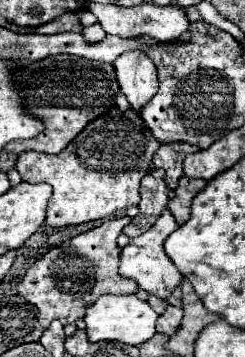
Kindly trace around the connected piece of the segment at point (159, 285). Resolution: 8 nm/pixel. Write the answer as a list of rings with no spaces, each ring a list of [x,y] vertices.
[[[165,209],[159,219],[155,221],[155,225],[151,229],[147,229],[143,235],[135,237],[129,241],[129,245],[125,245],[121,249],[121,265],[119,265],[119,275],[135,281],[141,289],[145,289],[151,295],[157,295],[161,299],[167,299],[171,295],[171,291],[183,281],[183,275],[179,273],[179,269],[169,261],[169,257],[163,251],[163,241],[177,229],[177,221],[175,217]]]

